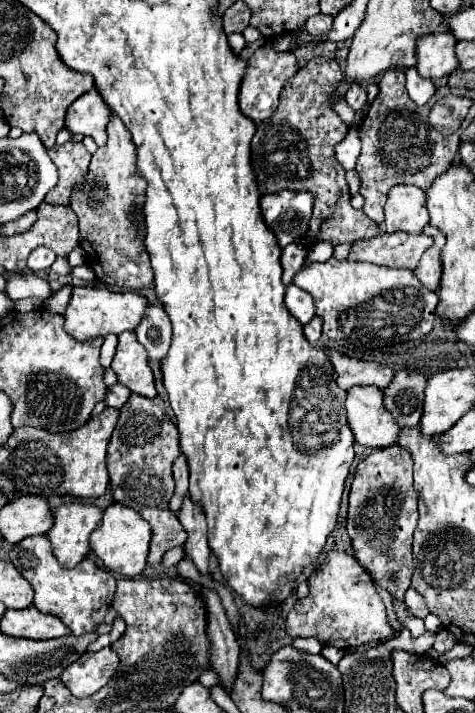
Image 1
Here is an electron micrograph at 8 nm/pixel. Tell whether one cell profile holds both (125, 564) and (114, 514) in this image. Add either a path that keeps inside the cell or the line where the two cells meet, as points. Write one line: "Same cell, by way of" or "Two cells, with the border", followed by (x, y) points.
Same cell, by way of (129, 547)

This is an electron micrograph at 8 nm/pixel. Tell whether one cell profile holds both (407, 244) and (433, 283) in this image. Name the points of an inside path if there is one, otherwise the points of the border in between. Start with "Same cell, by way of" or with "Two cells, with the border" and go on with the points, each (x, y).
Two cells, with the border (413, 270), (415, 270), (415, 267), (419, 264), (422, 254), (433, 244), (433, 238), (429, 237), (428, 235), (425, 235), (423, 232)

